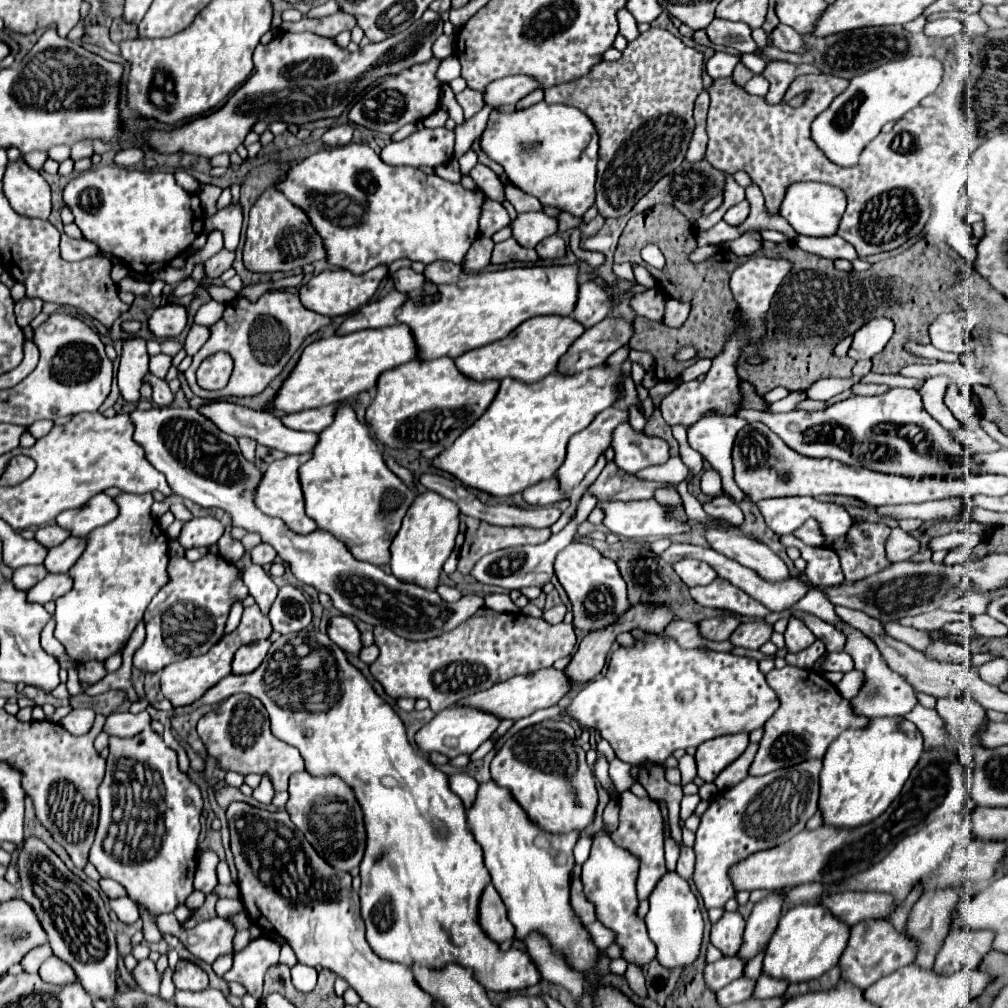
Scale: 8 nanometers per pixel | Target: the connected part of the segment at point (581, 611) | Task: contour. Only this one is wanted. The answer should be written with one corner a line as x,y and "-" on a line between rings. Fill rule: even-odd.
572,542
568,548
564,548
556,556
554,570
556,570
556,576
562,584
562,588
566,590
566,594
572,602
576,628
580,628
580,630
604,628
604,626
616,622
618,616
630,608
630,602
626,598
626,582
622,580
618,566
612,560
604,558
590,544

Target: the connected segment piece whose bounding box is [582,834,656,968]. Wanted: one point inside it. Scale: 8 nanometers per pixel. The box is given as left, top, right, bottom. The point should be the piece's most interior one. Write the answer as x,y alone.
609,876

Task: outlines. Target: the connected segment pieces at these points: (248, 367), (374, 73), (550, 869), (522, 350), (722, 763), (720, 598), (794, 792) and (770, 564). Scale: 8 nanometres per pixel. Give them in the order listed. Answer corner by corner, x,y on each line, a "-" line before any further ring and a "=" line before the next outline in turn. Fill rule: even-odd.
270,290
260,296
258,302
248,302
246,298
236,298
226,306
224,316
212,326
212,336
208,342
194,354
190,368
184,372
190,390
204,400
222,400
228,396
256,396
264,392
264,388
284,370
294,352
302,346
304,338
328,326
332,320
328,316
320,316
302,306
298,294
286,290
-
214,352
228,352
234,360
234,372
224,390
208,392
196,384
196,370
200,362
=
426,10
422,14
420,20
416,20
412,26
408,26
404,32
390,36
384,42
378,44
370,44
366,48
360,48
358,52
348,52
346,48
340,48
332,38
324,38
318,34
290,34
290,32
282,32
278,34
270,44
258,44
254,50
254,74
244,82
244,86
240,86
240,90
236,90
228,102
212,112
210,116
204,118
196,118
192,122
188,122
182,128
176,128
168,134
162,132
148,132
146,138
148,142
162,150
162,152
192,152
192,154
200,154
200,156
216,156
222,152
234,152
246,138
246,134
252,130
256,120
268,120
268,122
276,122
282,120
286,124
298,124
304,126
308,122
314,120
322,120
322,118
338,118
346,106
356,98
356,94
360,94
366,86
370,86
372,82
376,82
382,76
390,76
390,74
398,74
406,68
412,68
414,64
422,64
428,62
432,58
432,44
434,40
442,34
442,26
444,20
440,18
438,12
=
492,780
480,782
480,792
476,794
472,808
466,810
466,822
470,832
474,832
474,840
482,846
484,864
492,876
496,892
508,908
510,922
516,926
516,938
524,940
532,930
544,932
552,946
564,954
568,964
592,980
598,948
592,944
586,928
570,906
570,870
574,866
572,848
578,842
580,832
544,832
528,820
512,792
496,786
=
536,316
522,322
510,336
458,356
456,366
474,380
502,380
510,376
524,382
536,382
556,370
562,354
566,354
582,332
584,326
572,320
572,316
=
746,732
732,736
718,736
716,740
700,744
696,752
698,776
704,782
712,782
728,764
732,764
748,748
748,736
750,734
=
716,578
708,586
694,586
690,588
690,594
700,606
730,610
730,612
736,612
740,616
750,616
750,618
764,618
766,614
770,614
770,610
764,604
750,598
744,590
736,588
734,584
722,578
=
804,760
766,776
746,776
736,786
714,797
710,808
702,814
694,844
694,884
702,894
706,908
724,908
724,904
736,896
736,888
728,876
730,868
760,850
788,842
806,828
806,822
818,812
820,768
820,760
=
708,526
706,540
716,552
754,570
760,578
768,582
782,582
782,580
792,578
786,564
766,544
746,538
736,528
724,530
718,526

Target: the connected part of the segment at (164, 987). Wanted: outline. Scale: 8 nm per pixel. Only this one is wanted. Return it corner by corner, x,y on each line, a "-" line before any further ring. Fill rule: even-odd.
166,970
162,976
162,984
160,984
160,998
174,1002
174,992
176,992
176,988
172,982
172,970

